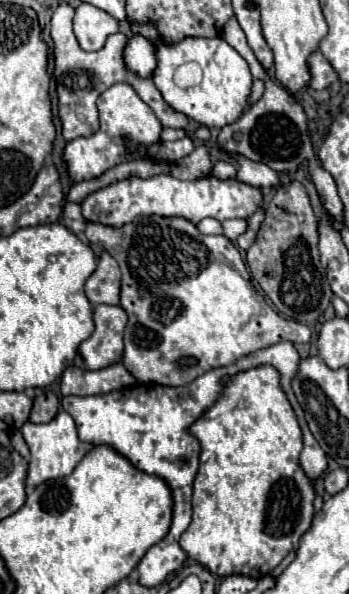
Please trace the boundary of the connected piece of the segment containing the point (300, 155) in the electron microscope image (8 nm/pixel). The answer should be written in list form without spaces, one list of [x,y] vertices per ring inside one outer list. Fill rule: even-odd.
[[[232,17],[224,31],[222,31],[222,39],[226,43],[230,43],[250,65],[250,71],[252,71],[252,77],[254,79],[260,79],[264,81],[264,95],[258,103],[254,103],[238,121],[226,125],[214,145],[220,147],[220,149],[226,149],[228,153],[238,153],[238,155],[244,155],[246,159],[252,159],[252,161],[260,161],[264,165],[268,165],[270,169],[278,171],[278,173],[292,173],[296,171],[296,167],[306,161],[306,159],[312,159],[314,157],[314,151],[312,151],[312,139],[310,139],[310,133],[308,133],[308,123],[306,123],[306,113],[302,109],[300,103],[296,103],[290,93],[282,87],[282,85],[276,85],[268,73],[262,69],[262,65],[256,61],[252,49],[248,47],[246,43],[246,37],[238,25],[238,21]]]

